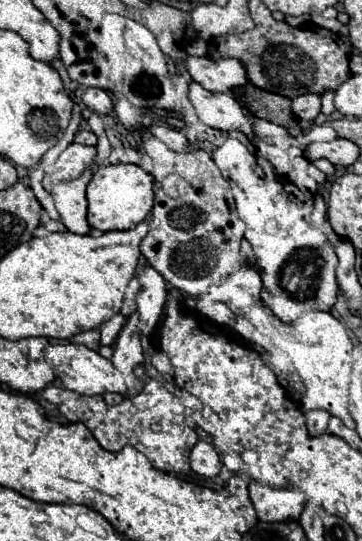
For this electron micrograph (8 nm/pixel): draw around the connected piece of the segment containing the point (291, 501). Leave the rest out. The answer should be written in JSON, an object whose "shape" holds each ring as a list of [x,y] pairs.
{"shape":[[[257,481],[249,485],[249,497],[261,521],[297,519],[305,507],[305,497],[287,487],[269,487]]]}

